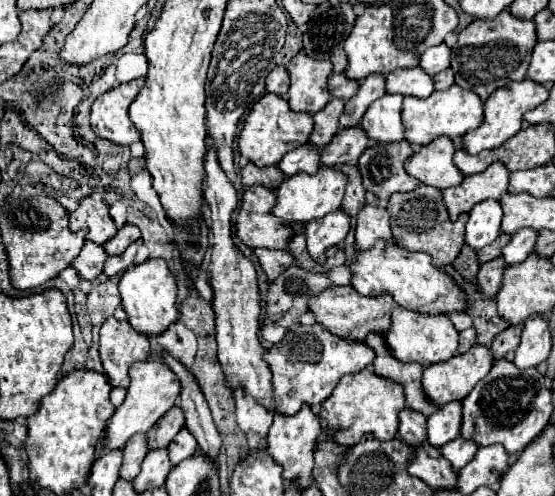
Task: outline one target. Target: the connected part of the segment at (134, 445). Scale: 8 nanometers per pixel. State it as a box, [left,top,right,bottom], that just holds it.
[120,434,148,480]

